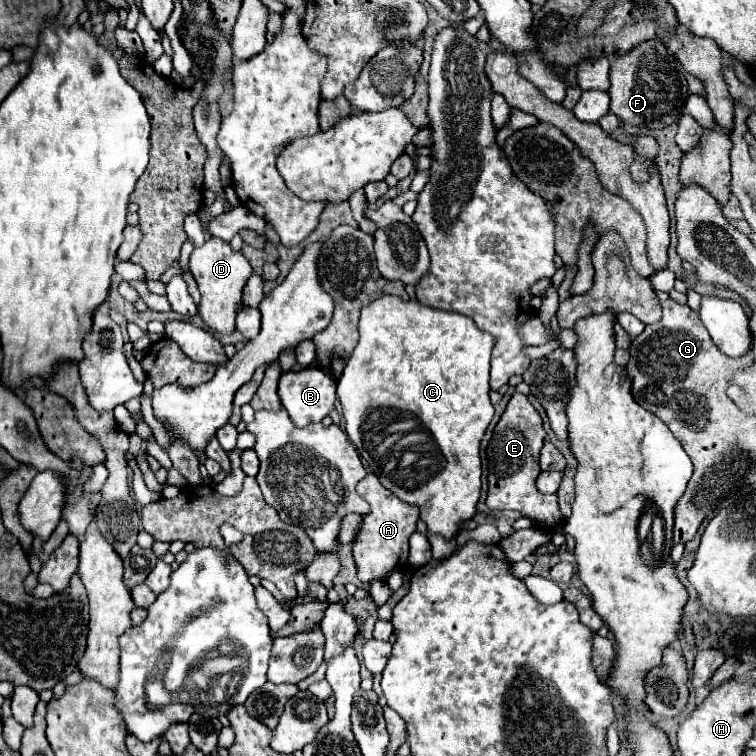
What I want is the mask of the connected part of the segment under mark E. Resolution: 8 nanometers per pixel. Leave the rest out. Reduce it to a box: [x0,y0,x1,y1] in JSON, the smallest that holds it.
[485,393,563,531]

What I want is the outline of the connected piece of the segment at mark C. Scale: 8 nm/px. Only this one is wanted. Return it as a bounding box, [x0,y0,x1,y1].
[337,295,493,539]

